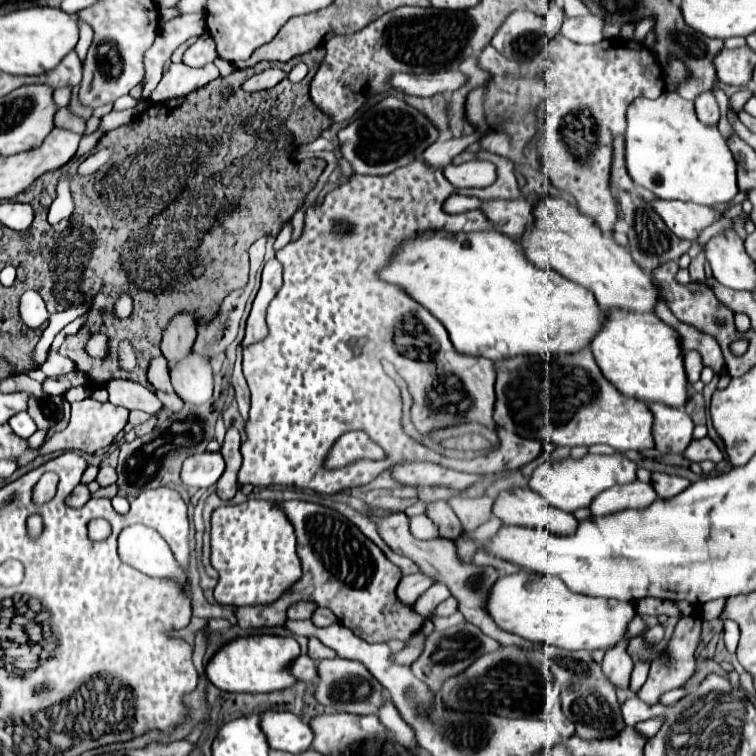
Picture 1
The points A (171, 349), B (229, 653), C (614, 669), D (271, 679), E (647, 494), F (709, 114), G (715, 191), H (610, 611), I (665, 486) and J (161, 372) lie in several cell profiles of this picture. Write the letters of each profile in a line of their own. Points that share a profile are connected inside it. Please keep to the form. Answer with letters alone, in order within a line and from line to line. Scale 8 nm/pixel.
A
B D
C
E
F
G
H
I
J

